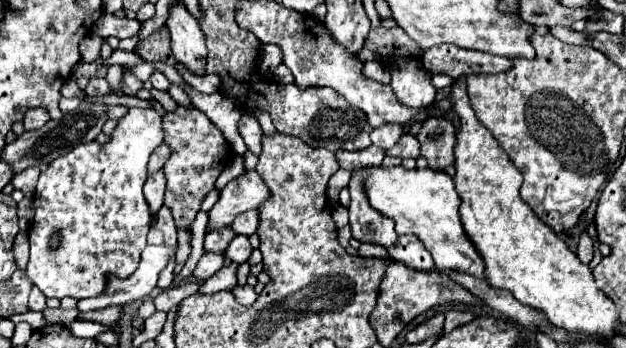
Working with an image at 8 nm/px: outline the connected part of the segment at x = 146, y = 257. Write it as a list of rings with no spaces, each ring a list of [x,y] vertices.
[[[167,244],[147,246],[141,254],[139,268],[129,278],[109,278],[109,286],[105,294],[101,294],[101,298],[87,298],[77,302],[79,312],[97,310],[105,306],[119,306],[147,298],[151,290],[157,286],[159,272],[169,264],[171,254],[173,248]]]

